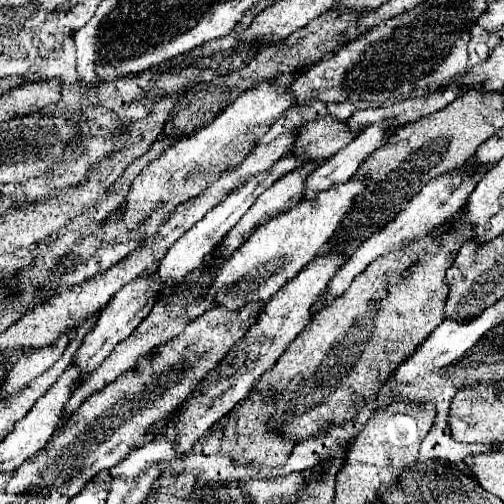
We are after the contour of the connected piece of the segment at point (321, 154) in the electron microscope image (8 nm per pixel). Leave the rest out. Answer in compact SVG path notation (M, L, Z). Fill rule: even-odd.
M331 116L317 118L315 122L307 122L299 128L291 152L307 152L305 164L321 162L347 146L355 138L355 134L357 132L349 130L341 120L335 120Z

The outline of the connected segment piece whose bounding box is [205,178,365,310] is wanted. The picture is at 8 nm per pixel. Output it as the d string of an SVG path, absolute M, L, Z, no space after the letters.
M351 178L345 184L333 184L329 190L321 192L315 202L303 200L295 208L259 226L245 240L245 244L233 252L227 264L219 268L205 294L207 300L213 300L213 304L223 304L223 308L231 310L237 310L249 302L267 302L283 288L287 280L295 278L301 268L319 252L319 248L333 236L339 222L349 212L353 196L363 192L363 188L363 178Z

